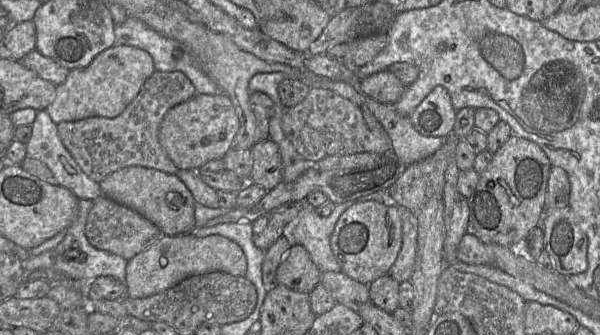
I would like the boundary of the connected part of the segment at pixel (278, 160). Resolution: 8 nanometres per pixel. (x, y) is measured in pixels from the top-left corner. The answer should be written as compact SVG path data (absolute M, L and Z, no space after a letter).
M271 139L256 142L251 148L252 170L249 183L273 189L283 178L283 161L278 145Z

